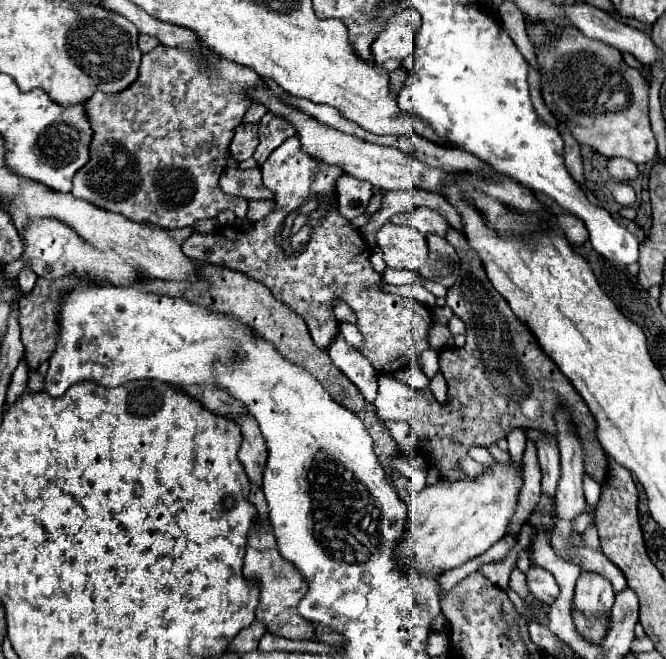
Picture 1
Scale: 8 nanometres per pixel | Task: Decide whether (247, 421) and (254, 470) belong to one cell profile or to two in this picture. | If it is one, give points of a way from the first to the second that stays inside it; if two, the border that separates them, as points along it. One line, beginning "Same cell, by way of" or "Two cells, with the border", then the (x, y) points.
Same cell, by way of (255, 451)

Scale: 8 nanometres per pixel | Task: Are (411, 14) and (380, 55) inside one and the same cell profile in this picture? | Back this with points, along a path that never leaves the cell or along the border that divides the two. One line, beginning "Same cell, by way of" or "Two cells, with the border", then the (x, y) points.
Same cell, by way of (379, 51)

